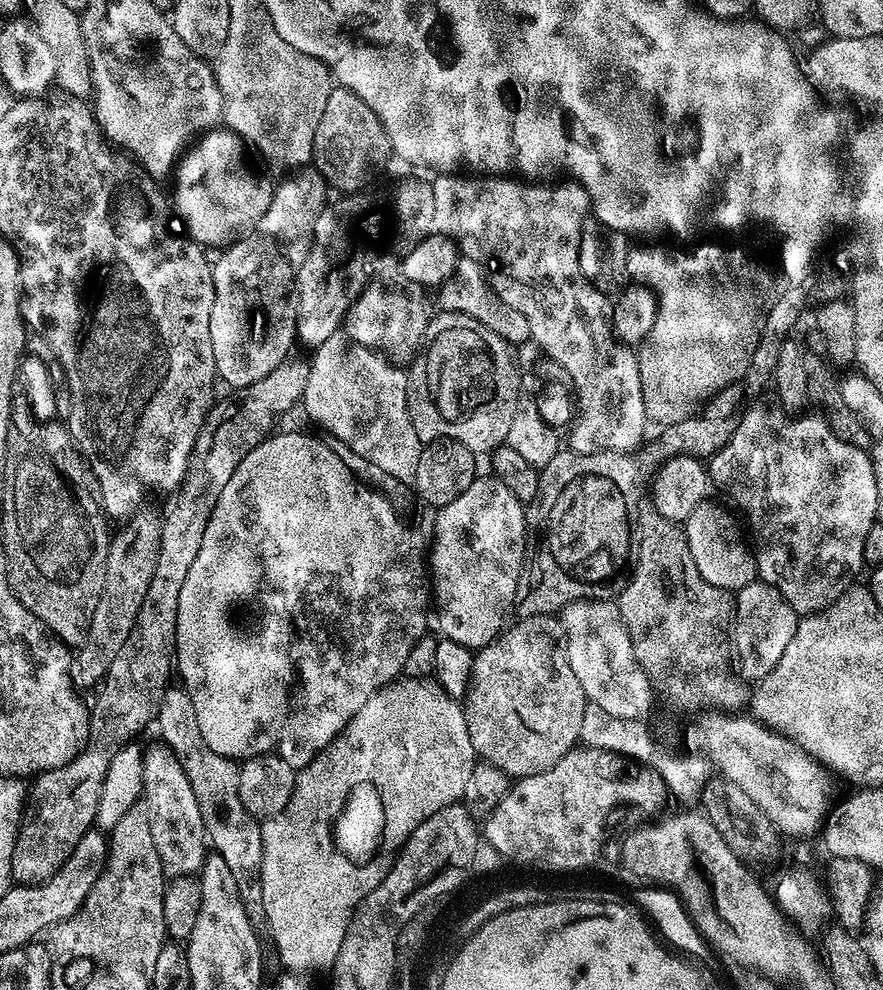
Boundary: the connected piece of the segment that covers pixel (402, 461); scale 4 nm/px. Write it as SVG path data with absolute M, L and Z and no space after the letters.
M337 334L326 338L311 353L310 378L306 382L302 409L320 428L329 432L332 440L344 443L354 454L366 458L371 465L378 466L393 481L411 482L414 470L418 470L418 458L422 441L414 430L408 414L408 401L404 398L406 376L392 364L387 364L383 355L367 350L357 350L347 336Z

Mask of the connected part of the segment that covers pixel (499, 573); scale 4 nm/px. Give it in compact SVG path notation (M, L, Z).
M477 478L473 480L472 485L466 490L462 490L462 494L458 494L458 498L454 498L454 502L450 502L446 507L439 509L435 513L436 525L432 528L432 564L430 560L430 588L434 593L434 612L436 608L436 616L440 619L440 628L443 639L453 640L455 644L471 650L479 650L486 647L491 640L496 639L505 627L504 615L510 612L516 598L516 587L518 586L518 578L520 571L524 568L524 557L526 555L526 545L524 543L524 514L525 505L520 502L518 497L507 488L499 478L491 478L492 480L483 480Z

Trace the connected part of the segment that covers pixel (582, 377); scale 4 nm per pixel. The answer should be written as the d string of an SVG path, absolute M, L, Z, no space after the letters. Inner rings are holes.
M440 174L435 179L431 181L435 231L449 236L463 255L480 264L493 294L502 298L510 310L518 310L518 314L526 318L530 324L531 343L537 344L566 377L575 400L571 451L635 453L646 440L640 362L637 353L629 345L621 344L612 331L609 297L594 290L580 277L578 246L586 212L576 204L588 204L584 187L564 182L568 184L548 188L552 186L544 182L481 178L475 174Z

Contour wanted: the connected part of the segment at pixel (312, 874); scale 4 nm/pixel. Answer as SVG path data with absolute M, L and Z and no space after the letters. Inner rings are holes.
M397 678L373 694L332 745L324 749L324 768L299 769L286 810L260 825L260 885L268 919L266 932L272 935L272 944L288 967L285 969L308 974L304 972L331 967L356 907L386 878L396 853L410 834L430 814L438 814L442 806L463 797L475 756L463 707L452 701L435 679Z

